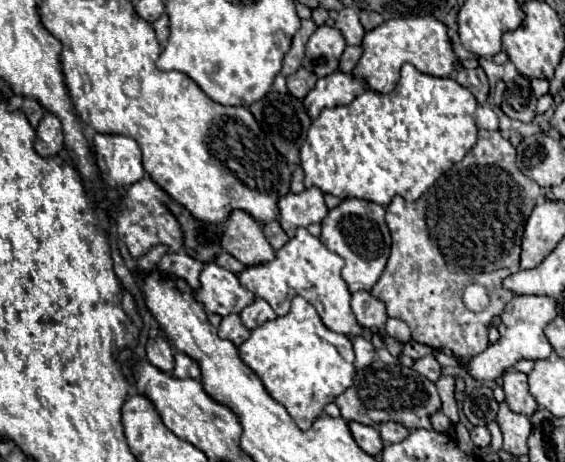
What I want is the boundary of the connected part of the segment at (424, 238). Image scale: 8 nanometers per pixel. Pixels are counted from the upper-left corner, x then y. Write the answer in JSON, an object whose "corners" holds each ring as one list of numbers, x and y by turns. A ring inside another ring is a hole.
{"corners":[[478,130,476,146,464,156,464,160,454,164,440,180,430,186,430,194,426,190,416,202,406,202,402,196,394,196,386,206,386,224,392,234,392,252,384,274,370,294,386,304,388,318,400,318,410,326,412,338,416,342,436,350,448,348,454,356,462,358,476,356,488,346,488,326,492,316,502,314,506,302,514,296,502,288,502,280,520,270,520,240,524,224,536,206,536,198,540,196,540,186,524,176,516,168,514,160,516,148,506,138,502,138,498,130],[468,278,486,286,490,294,490,306,482,312,470,312,462,304,462,290]]}

